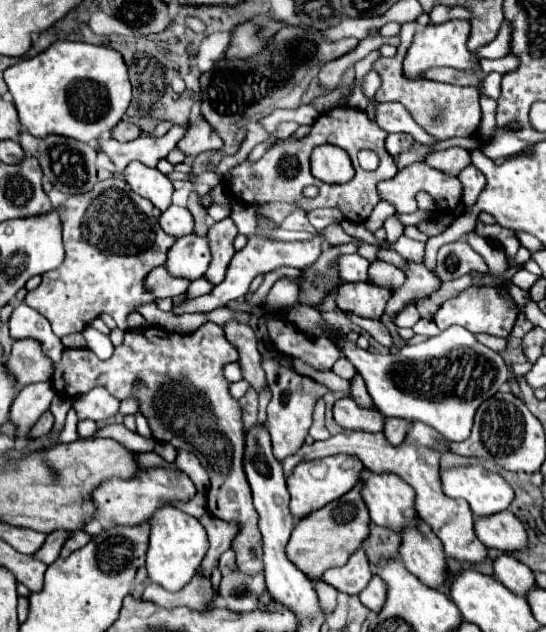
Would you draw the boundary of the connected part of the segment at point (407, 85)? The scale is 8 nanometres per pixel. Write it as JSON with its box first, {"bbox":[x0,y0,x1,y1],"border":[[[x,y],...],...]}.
{"bbox":[375,21,481,141],"border":[[[415,21],[403,23],[401,29],[401,43],[397,47],[395,57],[379,57],[375,61],[375,71],[381,77],[381,87],[377,89],[375,99],[377,101],[399,101],[415,119],[417,125],[421,125],[431,137],[437,141],[445,141],[451,137],[471,137],[477,133],[481,123],[481,107],[479,107],[479,91],[477,87],[457,87],[447,83],[435,83],[435,81],[423,81],[423,79],[409,79],[403,75],[403,59],[405,53],[413,41],[417,29]]]}

